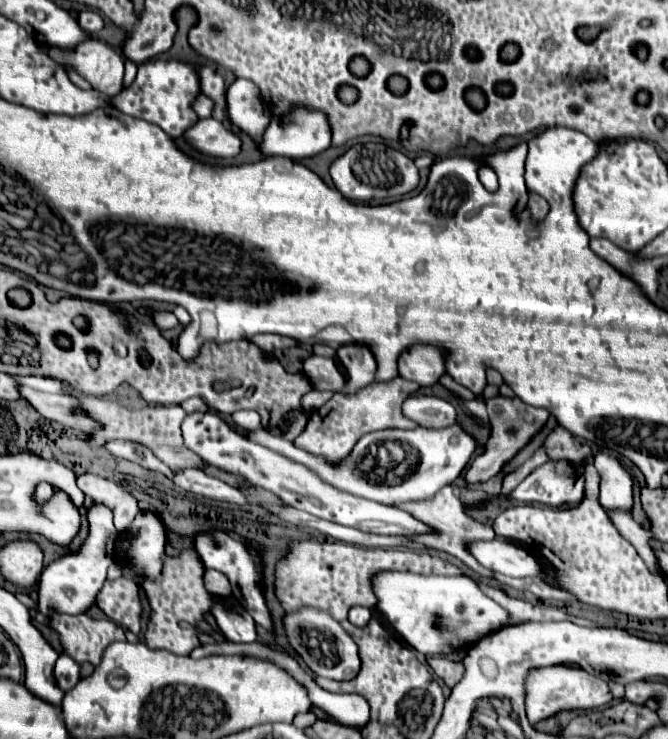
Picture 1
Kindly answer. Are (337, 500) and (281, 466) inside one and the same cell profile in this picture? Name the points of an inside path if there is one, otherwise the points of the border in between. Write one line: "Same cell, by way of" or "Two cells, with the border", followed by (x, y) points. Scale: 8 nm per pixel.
Same cell, by way of (309, 480)

